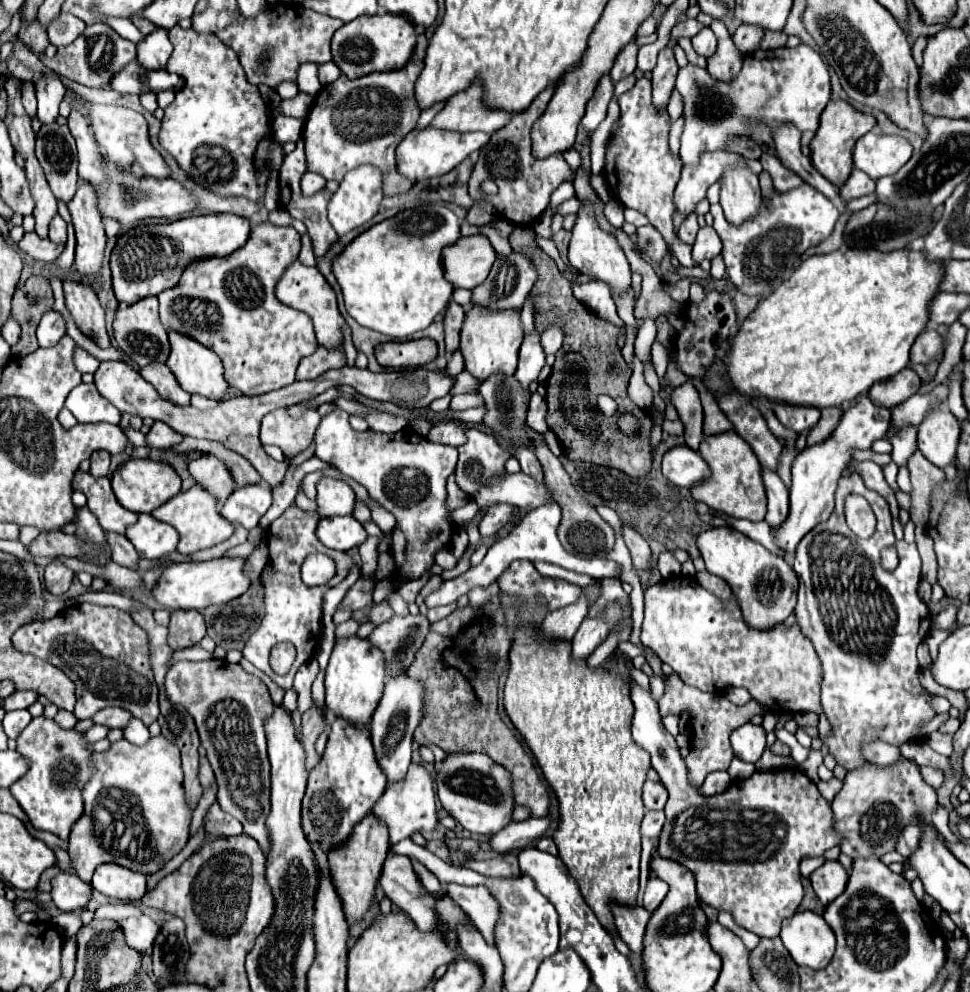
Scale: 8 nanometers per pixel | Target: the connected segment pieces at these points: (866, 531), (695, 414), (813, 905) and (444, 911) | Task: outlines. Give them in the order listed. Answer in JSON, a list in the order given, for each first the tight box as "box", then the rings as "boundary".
[{"box":[845,495,875,537],"boundary":[[[859,495],[845,497],[845,517],[849,529],[859,537],[871,537],[875,533],[875,515],[867,499]]]},{"box":[671,381,703,451],"boundary":[[[685,381],[683,385],[673,389],[671,403],[677,409],[679,419],[685,423],[685,443],[697,451],[703,439],[703,407],[697,389],[689,381]]]},{"box":[799,879,825,915],"boundary":[[[803,879],[803,887],[805,887],[805,897],[803,897],[799,909],[801,909],[801,911],[803,911],[803,909],[811,909],[811,911],[815,911],[815,913],[821,915],[821,913],[825,911],[825,905],[815,897],[815,893],[813,893],[813,889],[811,889],[811,885],[809,885],[807,879]]]},{"box":[435,893,467,931],"boundary":[[[447,893],[443,897],[435,899],[435,907],[439,909],[439,917],[443,917],[443,921],[447,921],[447,925],[451,925],[451,931],[455,931],[455,921],[459,921],[459,917],[467,917],[467,913],[463,913],[455,901],[451,901],[447,897]]]}]

